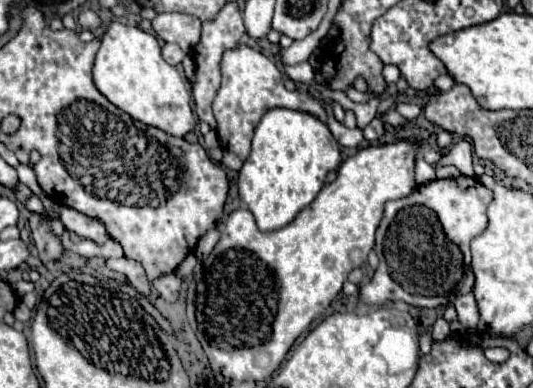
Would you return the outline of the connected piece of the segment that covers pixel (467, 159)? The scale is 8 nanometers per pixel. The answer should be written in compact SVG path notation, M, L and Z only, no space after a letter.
M459 140L457 144L453 144L453 148L449 148L443 154L443 158L435 164L435 168L445 166L445 164L457 166L459 172L465 176L475 176L475 172L473 172L473 148L469 148L469 142Z

